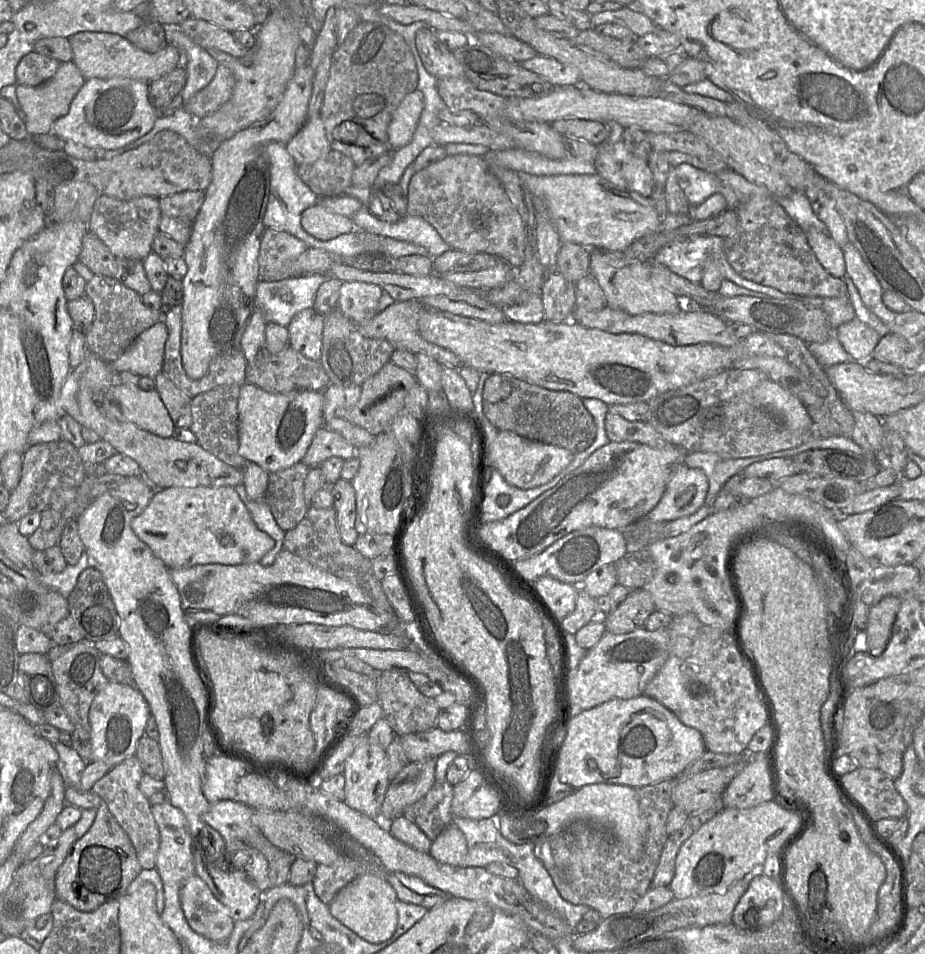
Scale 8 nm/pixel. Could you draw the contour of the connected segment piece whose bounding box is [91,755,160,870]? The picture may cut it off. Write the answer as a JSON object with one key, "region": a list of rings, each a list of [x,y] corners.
{"region":[[[133,755],[113,766],[93,785],[91,791],[106,802],[109,811],[130,838],[141,867],[150,870],[156,865],[160,832],[151,813],[150,801],[139,789],[143,774],[138,758]]]}

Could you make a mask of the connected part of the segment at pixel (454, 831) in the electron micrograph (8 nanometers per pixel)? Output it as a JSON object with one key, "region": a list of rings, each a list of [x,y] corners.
{"region":[[[452,821],[432,841],[429,853],[441,863],[461,866],[468,853],[466,837]]]}

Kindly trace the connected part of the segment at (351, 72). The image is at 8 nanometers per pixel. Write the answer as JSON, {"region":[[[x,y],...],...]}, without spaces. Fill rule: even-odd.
{"region":[[[359,20],[350,31],[343,43],[334,52],[326,82],[320,116],[323,120],[325,135],[331,149],[349,157],[358,167],[370,158],[386,153],[389,147],[388,127],[392,116],[410,92],[417,89],[418,73],[415,60],[409,45],[404,38],[380,22],[365,22]],[[344,121],[360,125],[368,134],[366,145],[343,143],[333,136],[333,130]]]}

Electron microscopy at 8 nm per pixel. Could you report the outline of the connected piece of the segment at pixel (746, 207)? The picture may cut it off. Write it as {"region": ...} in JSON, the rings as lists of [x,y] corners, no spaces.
{"region":[[[753,196],[749,199],[741,199],[735,208],[738,215],[738,226],[731,235],[724,238],[723,250],[728,263],[737,274],[783,293],[804,297],[848,296],[848,289],[843,279],[833,277],[823,268],[809,246],[805,232],[776,201],[765,196]]]}

